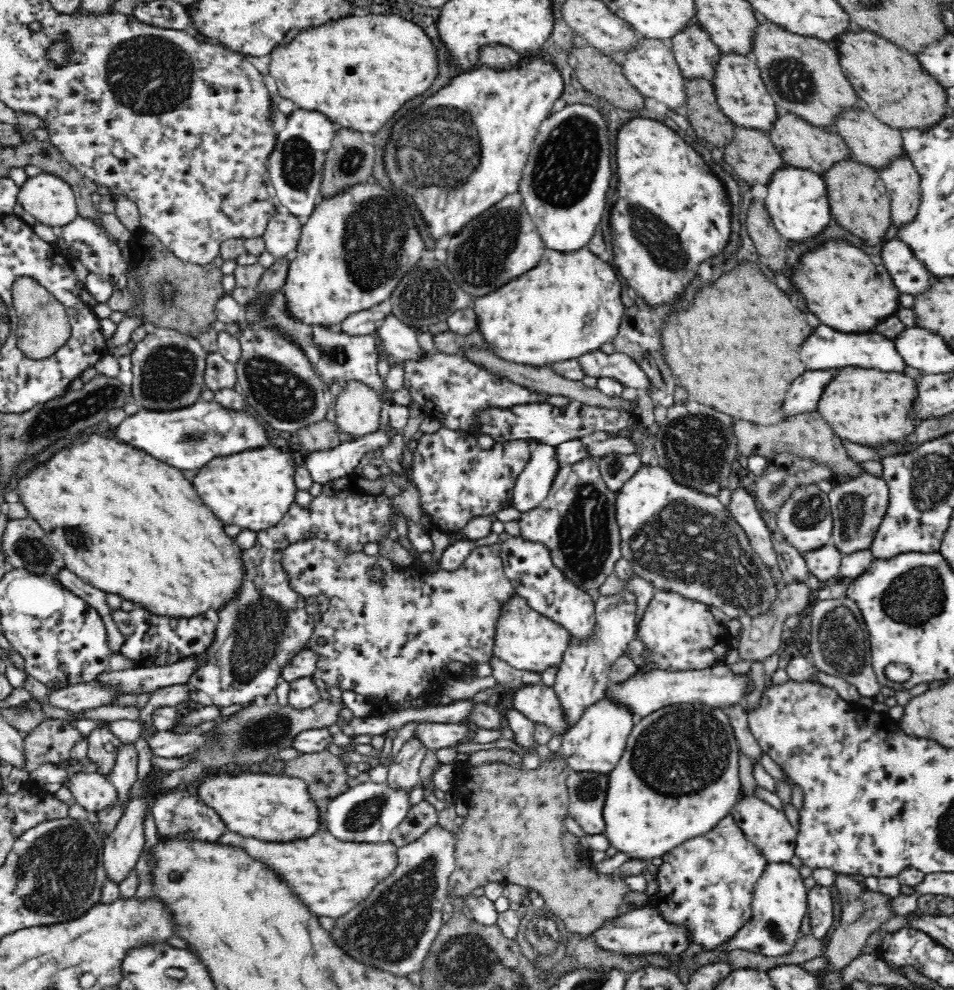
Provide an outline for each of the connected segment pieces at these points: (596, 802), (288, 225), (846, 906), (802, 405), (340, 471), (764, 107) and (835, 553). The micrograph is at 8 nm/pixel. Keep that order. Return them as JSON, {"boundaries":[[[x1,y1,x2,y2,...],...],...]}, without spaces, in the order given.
{"boundaries":[[[572,772,567,780,569,816,586,834,603,834,602,806,608,786,607,775]],[[281,210,268,222,263,242,274,257,293,256,302,236,302,222,296,215]],[[835,872,834,884,838,888,840,895,841,914,840,924,832,934,830,934,829,945,827,948,828,954,824,958,830,959,833,968,842,968,846,964,850,964,856,957,860,956,860,952,870,934,891,916,888,909,889,896,870,890,867,888,865,881,859,882,854,878,854,874,847,872]],[[830,369,828,372,804,372,802,376,798,376,784,396,784,404,782,404,784,418,796,416,800,412,816,410,820,392,822,392,824,384,832,378,832,374,834,374,834,369]],[[378,430,357,438,345,438,340,446,333,449,301,451,299,457,309,470,312,481,324,485,354,472,359,459,366,452,383,448,388,438,386,432]],[[721,51,720,58,713,67,714,70,712,70,710,81,716,97,716,104,720,107,720,110,734,124,746,128,756,128,763,132,767,132,772,128,772,122,776,118,778,108,776,108,775,101,763,83,757,61,752,55]],[[826,544,808,552,800,552,800,555,817,583,830,583,839,574,842,554,834,545]]]}

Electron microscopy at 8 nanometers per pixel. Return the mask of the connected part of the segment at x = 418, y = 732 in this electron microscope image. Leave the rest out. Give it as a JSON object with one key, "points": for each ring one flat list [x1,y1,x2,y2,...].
{"points":[[465,722,462,724,418,724,414,730,412,740,415,740,424,750,438,751,442,748,454,747,465,739,470,739,471,734]]}

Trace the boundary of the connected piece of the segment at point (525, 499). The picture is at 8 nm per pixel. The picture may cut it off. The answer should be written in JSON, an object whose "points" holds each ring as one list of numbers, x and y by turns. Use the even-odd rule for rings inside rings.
{"points":[[538,445,515,482,512,508,522,513,538,508,548,496,559,467,554,459,554,446]]}

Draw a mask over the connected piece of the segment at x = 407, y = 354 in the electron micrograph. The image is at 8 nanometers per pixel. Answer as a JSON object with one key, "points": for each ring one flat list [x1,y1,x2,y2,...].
{"points":[[392,312,382,315,374,336,382,351,400,363,408,358,418,358,423,352,414,328,402,322]]}

